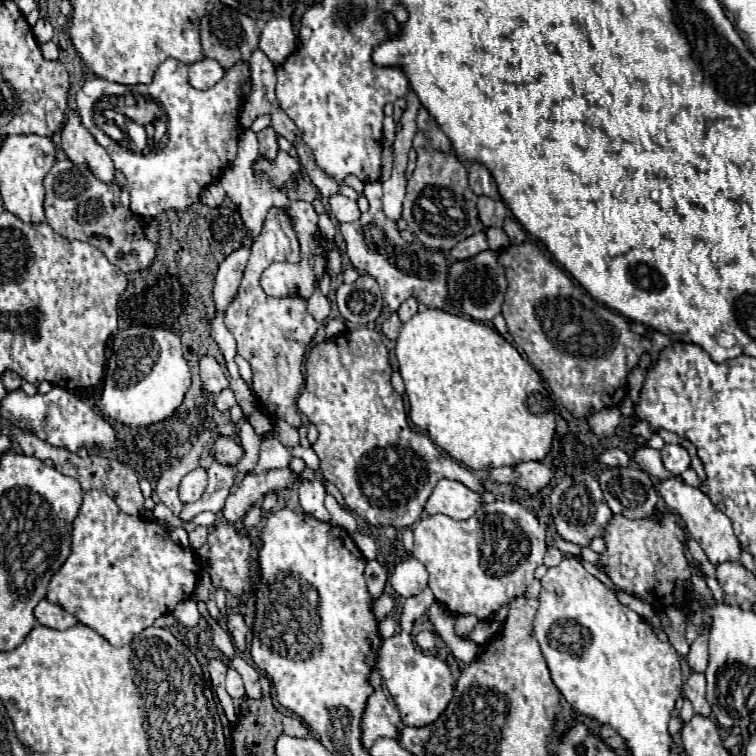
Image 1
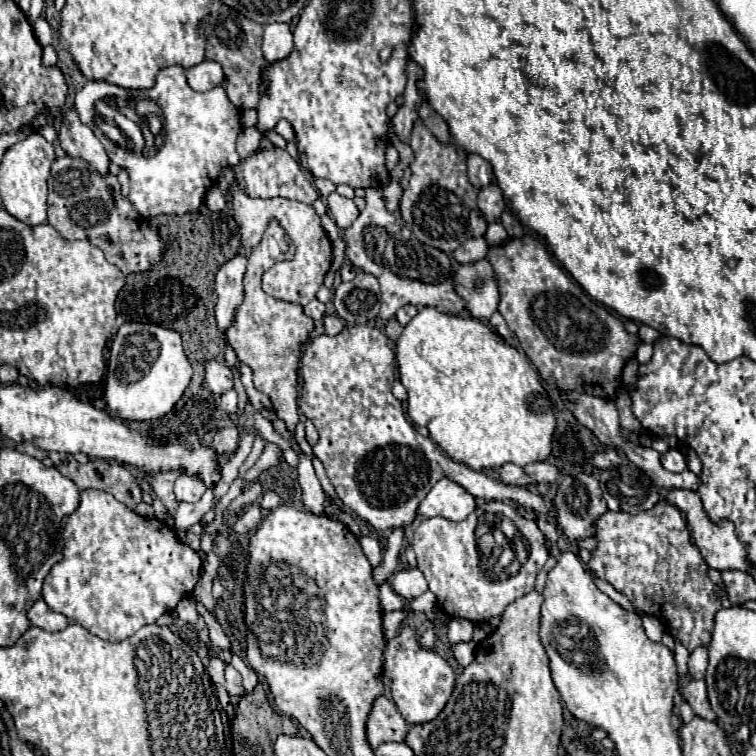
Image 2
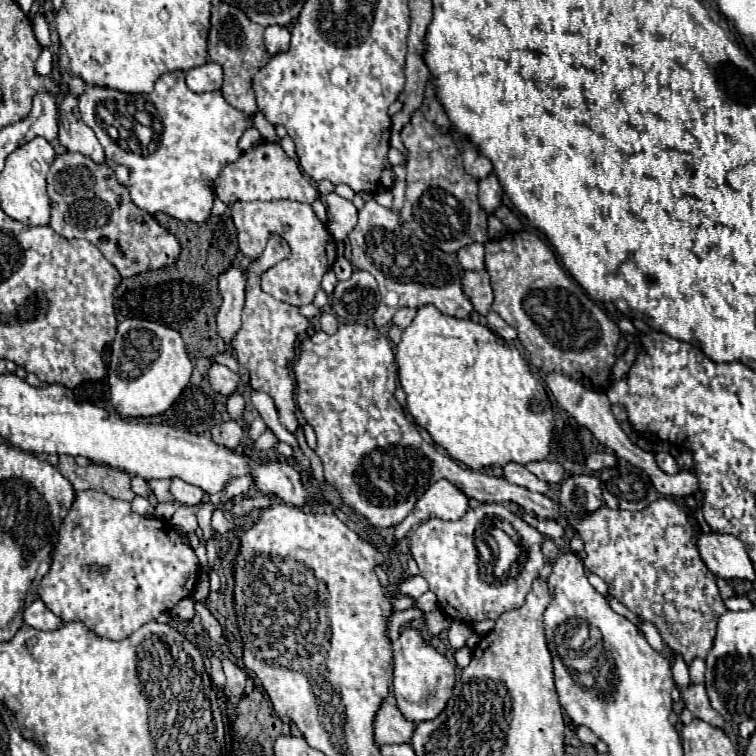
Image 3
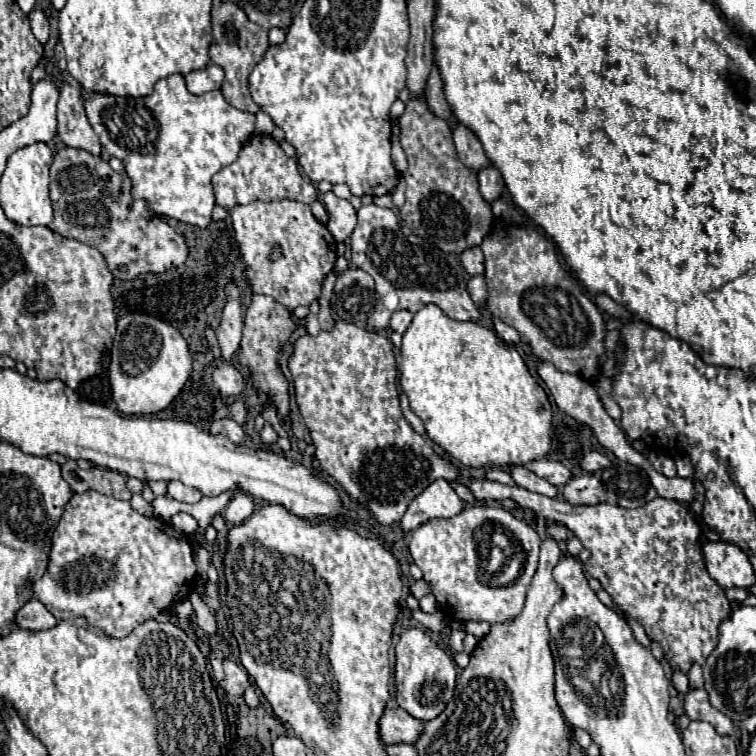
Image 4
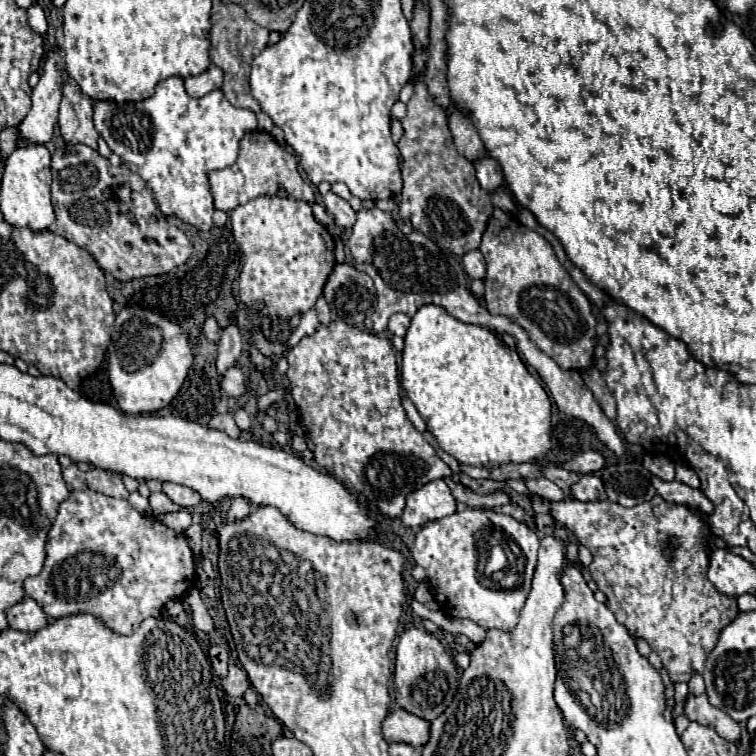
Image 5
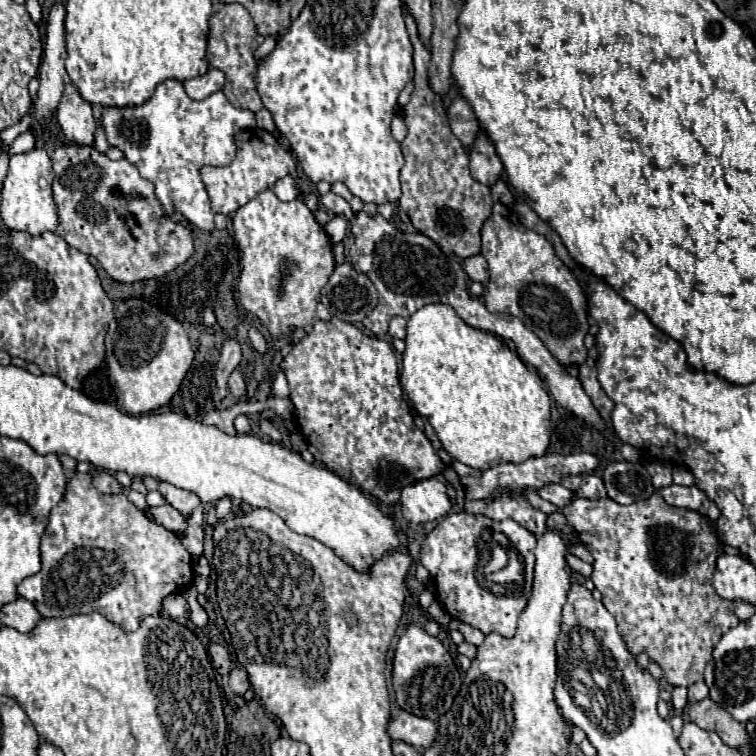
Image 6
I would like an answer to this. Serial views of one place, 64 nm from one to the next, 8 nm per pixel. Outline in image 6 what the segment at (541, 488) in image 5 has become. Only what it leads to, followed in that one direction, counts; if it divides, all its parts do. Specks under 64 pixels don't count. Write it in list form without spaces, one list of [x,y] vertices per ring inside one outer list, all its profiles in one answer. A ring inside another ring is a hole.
[[[546,484],[538,490],[538,496],[542,496],[544,500],[552,502],[558,508],[566,506],[572,500],[572,492],[568,488],[562,488],[562,484]]]

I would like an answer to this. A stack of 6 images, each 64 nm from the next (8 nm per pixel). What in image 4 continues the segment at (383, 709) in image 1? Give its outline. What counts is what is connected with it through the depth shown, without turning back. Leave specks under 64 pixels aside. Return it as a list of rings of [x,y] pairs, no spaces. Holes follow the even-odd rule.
[[[386,708],[378,728],[380,728],[378,730],[380,740],[384,744],[398,744],[398,742],[414,744],[422,732],[422,722],[414,720],[414,716],[410,716],[402,708]]]

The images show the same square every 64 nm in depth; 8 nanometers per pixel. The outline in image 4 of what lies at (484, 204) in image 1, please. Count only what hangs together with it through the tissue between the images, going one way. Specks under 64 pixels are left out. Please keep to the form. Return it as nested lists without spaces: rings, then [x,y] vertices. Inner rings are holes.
[[[488,166],[484,168],[480,174],[478,174],[478,182],[480,182],[480,194],[482,198],[492,204],[504,190],[504,182],[502,182],[502,176],[500,172],[494,168],[494,166]]]

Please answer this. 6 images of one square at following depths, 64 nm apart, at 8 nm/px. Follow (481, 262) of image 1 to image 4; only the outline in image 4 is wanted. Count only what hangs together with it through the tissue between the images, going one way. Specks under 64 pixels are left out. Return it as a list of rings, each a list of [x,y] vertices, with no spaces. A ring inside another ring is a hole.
[[[478,274],[478,276],[470,276],[470,280],[468,280],[466,288],[468,288],[468,292],[470,292],[470,296],[472,296],[474,304],[476,304],[478,308],[484,308],[484,304],[486,304],[486,298],[488,298],[486,278],[484,278],[482,274]]]

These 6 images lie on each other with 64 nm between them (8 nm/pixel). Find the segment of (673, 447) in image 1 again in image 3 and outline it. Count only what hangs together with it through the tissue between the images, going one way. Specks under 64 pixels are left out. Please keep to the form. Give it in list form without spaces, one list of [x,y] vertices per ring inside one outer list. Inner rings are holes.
[[[658,452],[658,454],[656,454],[656,462],[658,462],[658,466],[660,466],[666,474],[676,474],[676,472],[680,472],[680,466],[678,466],[676,458],[674,458],[672,454],[668,454],[668,452]]]

